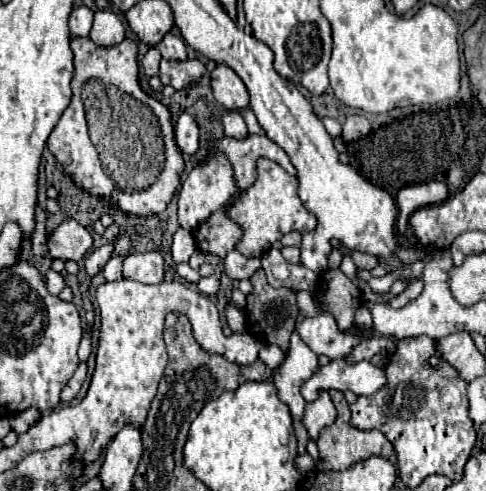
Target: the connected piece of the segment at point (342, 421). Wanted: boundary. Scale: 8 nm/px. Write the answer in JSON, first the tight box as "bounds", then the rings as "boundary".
{"bounds":[317,390,393,472],"boundary":[[[331,390],[331,400],[337,408],[337,420],[335,424],[323,428],[319,432],[319,438],[317,438],[317,446],[319,446],[319,460],[317,460],[317,470],[319,472],[331,472],[331,470],[347,470],[351,468],[353,464],[361,462],[361,460],[367,460],[371,456],[383,456],[383,458],[391,458],[393,456],[393,446],[391,442],[379,432],[379,430],[371,430],[371,432],[363,432],[363,430],[357,430],[353,428],[347,418],[351,416],[349,414],[349,404],[343,396],[343,392],[339,390]]]}

